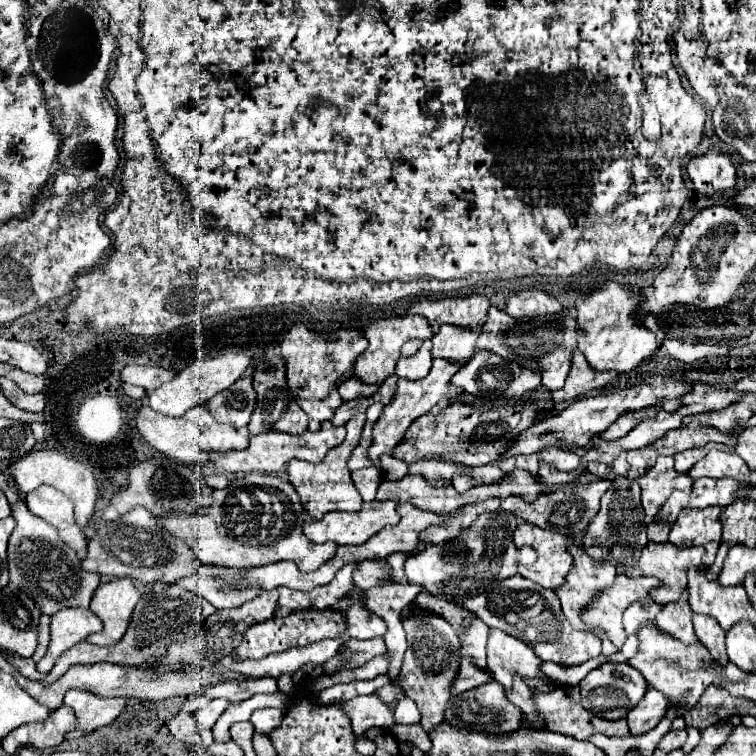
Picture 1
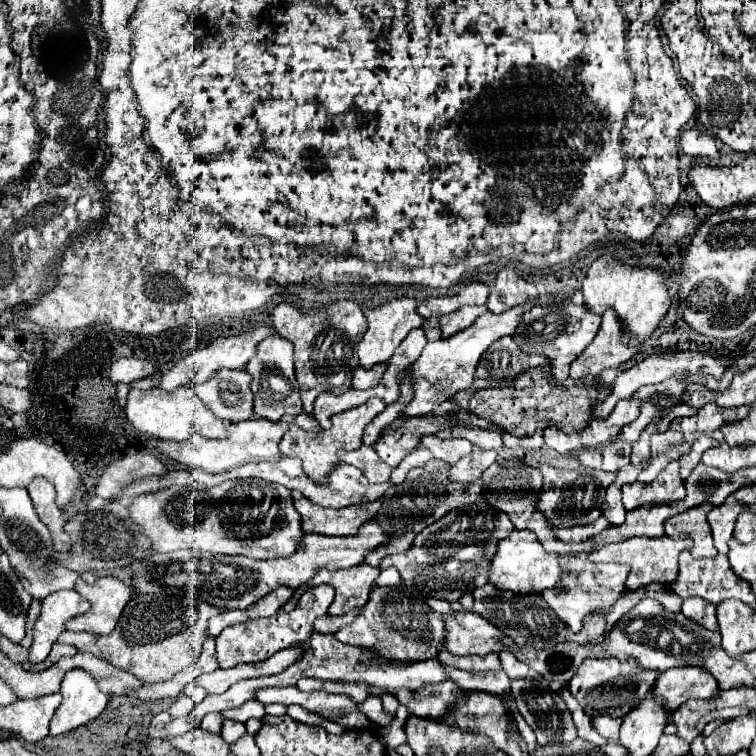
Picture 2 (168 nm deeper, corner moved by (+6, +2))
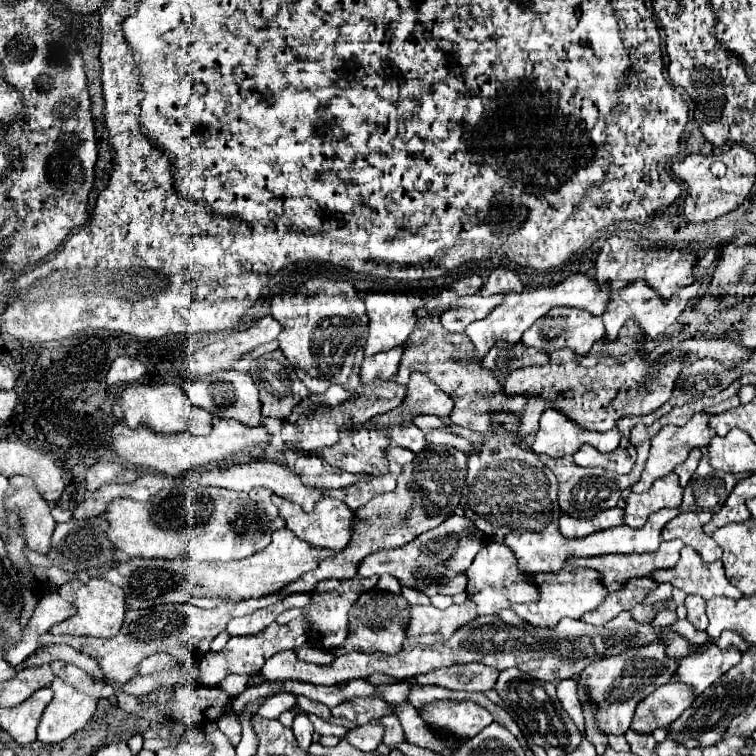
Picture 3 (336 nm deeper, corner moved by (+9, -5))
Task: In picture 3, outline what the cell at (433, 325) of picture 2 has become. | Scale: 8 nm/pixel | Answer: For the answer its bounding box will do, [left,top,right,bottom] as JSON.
[395,316,551,438]

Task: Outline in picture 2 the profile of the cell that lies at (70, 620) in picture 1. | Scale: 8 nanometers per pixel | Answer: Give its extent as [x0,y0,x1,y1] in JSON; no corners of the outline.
[28,591,90,663]

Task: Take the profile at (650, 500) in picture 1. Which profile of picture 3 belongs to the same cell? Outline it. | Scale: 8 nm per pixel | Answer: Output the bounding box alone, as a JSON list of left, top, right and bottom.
[625,472,683,526]

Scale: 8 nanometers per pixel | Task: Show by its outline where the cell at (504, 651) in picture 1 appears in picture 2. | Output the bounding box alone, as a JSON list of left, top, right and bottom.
[442,611,514,655]

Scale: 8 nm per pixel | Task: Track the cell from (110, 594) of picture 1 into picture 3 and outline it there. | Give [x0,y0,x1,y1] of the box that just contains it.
[51,578,125,638]

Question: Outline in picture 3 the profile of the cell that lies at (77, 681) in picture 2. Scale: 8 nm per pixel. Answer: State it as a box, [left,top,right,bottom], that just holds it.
[37,678,97,744]

